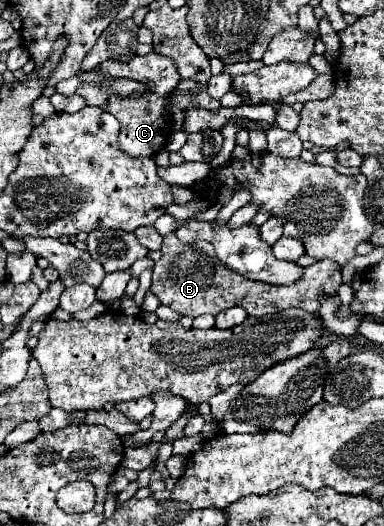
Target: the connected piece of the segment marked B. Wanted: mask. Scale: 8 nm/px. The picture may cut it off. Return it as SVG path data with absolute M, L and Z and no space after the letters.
M169 234L163 238L161 254L161 260L153 266L153 280L149 292L155 294L161 304L191 318L201 314L215 316L231 306L243 306L249 316L265 316L295 306L307 310L309 314L319 314L321 294L331 288L331 298L337 296L337 290L342 283L342 268L328 258L305 268L303 276L297 282L287 286L275 286L265 282L253 282L241 278L241 274L233 270L225 270L225 266L217 262L217 256L213 254L213 246L209 246L209 242L183 244L175 234Z

